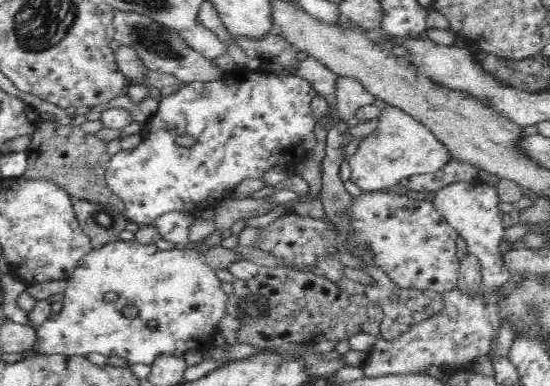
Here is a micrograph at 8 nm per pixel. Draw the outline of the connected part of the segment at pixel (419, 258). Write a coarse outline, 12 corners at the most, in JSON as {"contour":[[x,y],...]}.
{"contour":[[397,192],[354,201],[359,250],[397,285],[458,285],[455,231]]}

